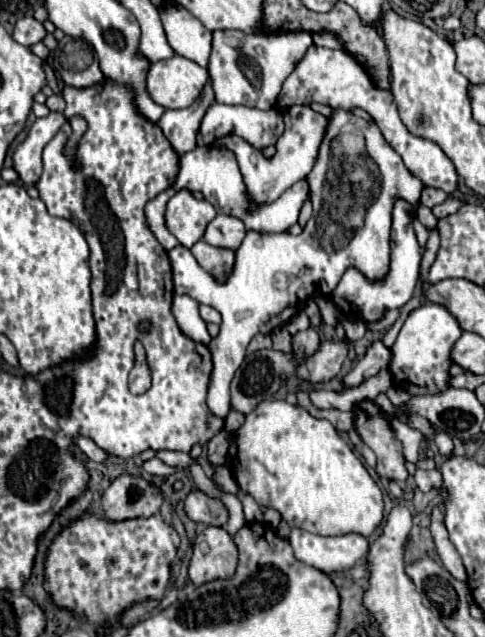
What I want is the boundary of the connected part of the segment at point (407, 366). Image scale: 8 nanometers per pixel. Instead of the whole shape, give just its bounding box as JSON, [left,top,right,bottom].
[390,302,462,394]

